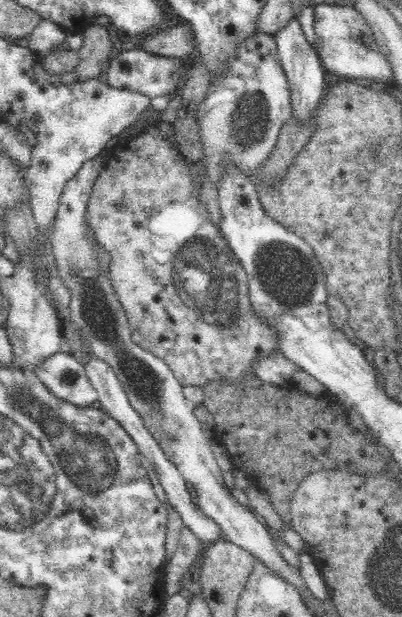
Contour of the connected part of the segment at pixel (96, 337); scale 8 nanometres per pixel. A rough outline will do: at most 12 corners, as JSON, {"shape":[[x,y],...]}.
{"shape":[[110,151],[65,184],[51,228],[70,319],[224,540],[299,590],[301,572],[238,504],[166,362],[132,341],[86,237]]}

